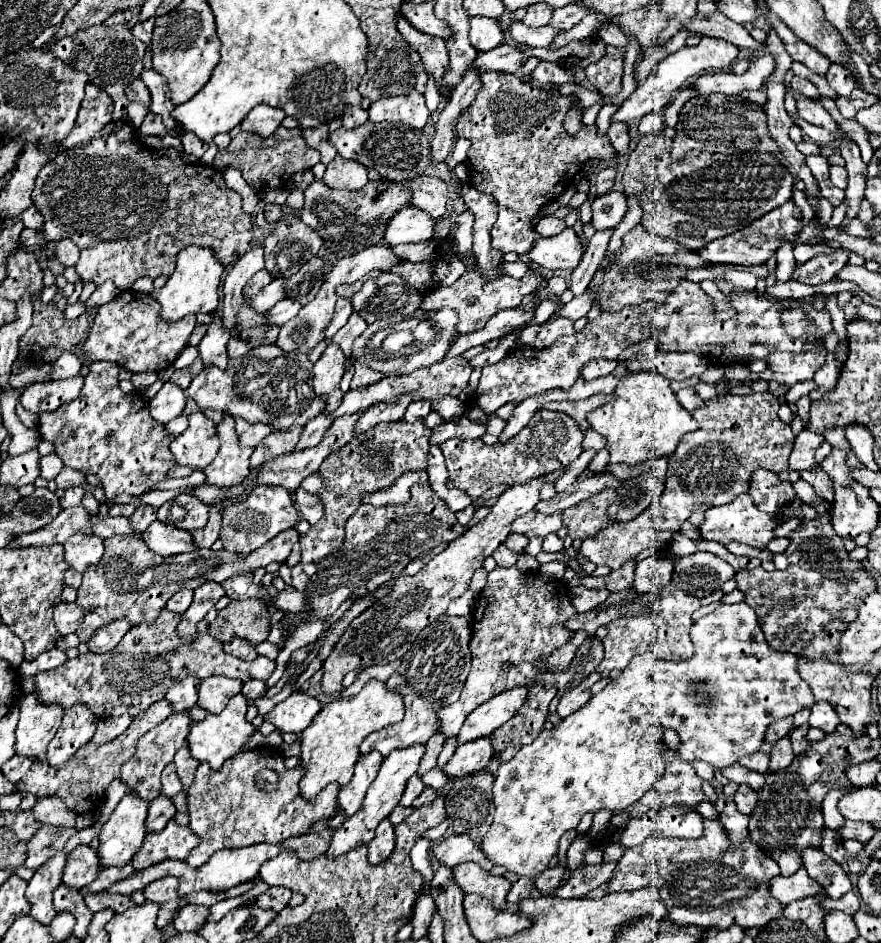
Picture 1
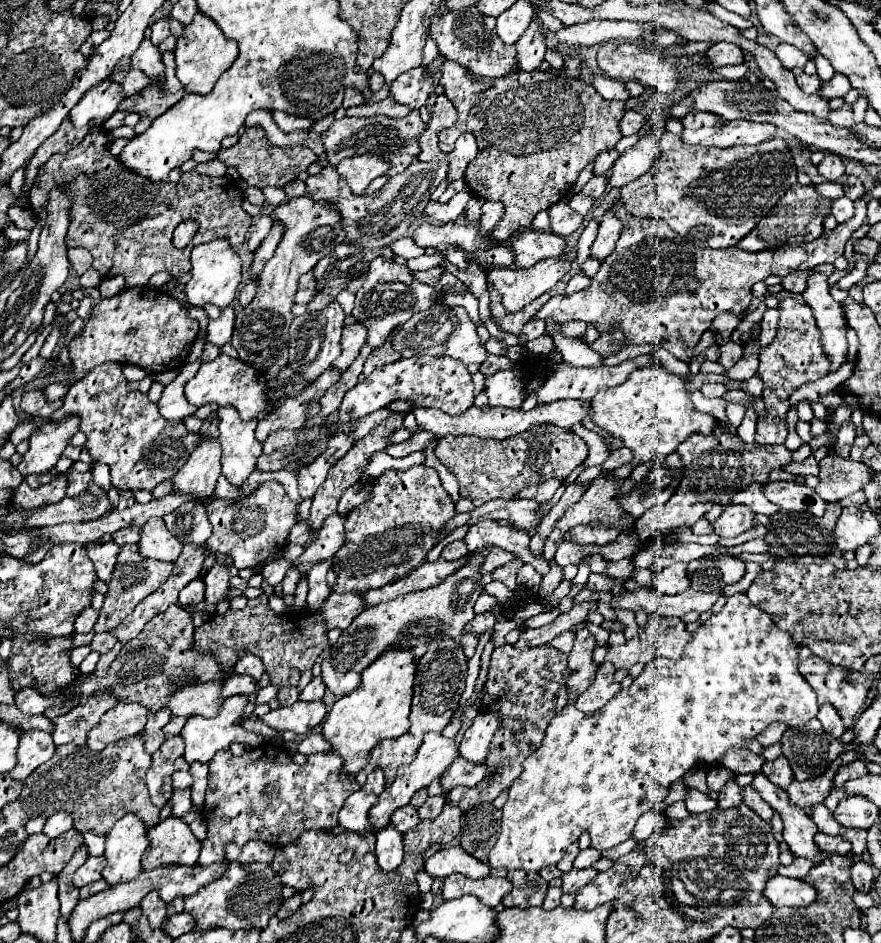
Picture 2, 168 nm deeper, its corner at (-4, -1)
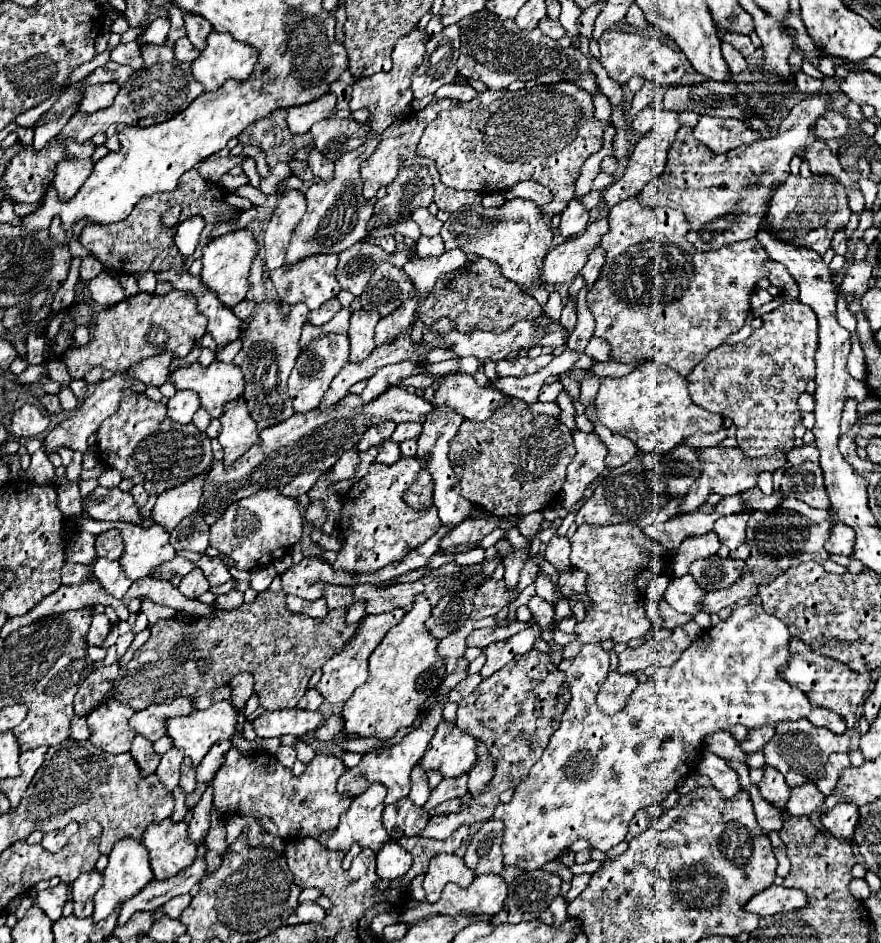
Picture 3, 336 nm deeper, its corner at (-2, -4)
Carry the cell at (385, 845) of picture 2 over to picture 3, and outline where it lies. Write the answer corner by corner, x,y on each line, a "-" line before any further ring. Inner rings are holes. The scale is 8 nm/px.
389,842
389,846
381,848
381,852
377,852
379,878
387,878
387,880
401,878
407,874
411,864
413,864
411,854
407,850
403,850
397,842

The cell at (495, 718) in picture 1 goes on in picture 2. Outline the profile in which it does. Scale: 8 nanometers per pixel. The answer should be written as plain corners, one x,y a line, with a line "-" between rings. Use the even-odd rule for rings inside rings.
481,711
473,719
473,723
467,727
467,731
463,733
463,739
459,745
459,755
473,763
483,763
485,755
489,751
489,743
499,727
501,727
499,715
495,715
491,711

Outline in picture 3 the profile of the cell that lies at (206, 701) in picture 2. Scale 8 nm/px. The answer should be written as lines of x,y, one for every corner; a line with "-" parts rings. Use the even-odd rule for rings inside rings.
175,698
173,702
149,706
141,712
135,712
129,720
129,726
135,734
145,736
147,740
155,742
165,734
165,722
173,716
187,716
193,712
191,698

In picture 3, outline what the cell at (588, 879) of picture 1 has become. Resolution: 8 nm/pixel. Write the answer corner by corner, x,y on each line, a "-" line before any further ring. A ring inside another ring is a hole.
579,874
579,876
573,876
571,888
569,888
569,892
565,894
565,900
567,900
567,902
575,900
575,898
585,890
585,886
589,884
589,878
591,878
591,874

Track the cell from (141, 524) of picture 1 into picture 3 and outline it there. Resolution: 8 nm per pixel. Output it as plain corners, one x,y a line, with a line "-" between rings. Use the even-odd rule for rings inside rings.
117,528
107,530
107,532
101,532
99,536
95,536
95,550
97,550
95,558
119,560
119,556
123,554
123,542
121,542
119,530

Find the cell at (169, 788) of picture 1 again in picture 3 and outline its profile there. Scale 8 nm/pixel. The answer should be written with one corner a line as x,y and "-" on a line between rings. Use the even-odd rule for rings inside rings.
185,758
183,764
181,764
181,788
183,788
185,794
189,794
189,792
195,790
195,786
197,786
197,780
195,780
195,766
191,764
189,758

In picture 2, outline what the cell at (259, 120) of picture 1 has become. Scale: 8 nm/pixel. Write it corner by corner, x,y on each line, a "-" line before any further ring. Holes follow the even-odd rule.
273,111
271,115
273,115
273,121
279,125
279,129
285,133
291,133
295,129
309,129
313,125
313,121
309,121
309,119
293,117
293,115
287,115
283,111

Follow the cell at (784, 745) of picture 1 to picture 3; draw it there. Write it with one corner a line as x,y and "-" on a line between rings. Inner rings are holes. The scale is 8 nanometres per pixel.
771,766
765,768
765,776
759,782
759,790
761,790
761,796
767,802
771,802
773,806
785,810
785,802
789,798
789,786
785,784
785,778
779,770
773,770

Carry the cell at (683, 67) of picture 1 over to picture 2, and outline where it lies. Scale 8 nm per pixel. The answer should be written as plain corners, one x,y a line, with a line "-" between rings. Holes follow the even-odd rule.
715,43
701,55
707,57
707,61
713,67
725,67
725,65
743,63
743,51
739,47
735,47
735,45
731,45
731,43

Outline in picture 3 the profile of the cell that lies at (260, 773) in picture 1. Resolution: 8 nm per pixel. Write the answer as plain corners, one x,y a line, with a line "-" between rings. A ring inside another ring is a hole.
235,746
225,754
225,764
213,780
215,806
223,816
241,814
255,816
261,828
285,842
293,838
319,838
323,832
333,832
339,816
349,808
351,798
337,798
335,786
345,772
345,764
337,756
317,754
303,776
293,776
281,766
273,754
255,752
241,754

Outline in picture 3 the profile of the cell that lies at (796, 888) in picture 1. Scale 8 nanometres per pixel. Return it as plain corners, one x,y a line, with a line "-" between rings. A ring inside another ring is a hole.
769,886
767,890
753,896
743,906
743,910
753,912
757,916
771,916
787,910
799,910
801,906
805,906
805,902
807,898
801,890
793,890
785,886

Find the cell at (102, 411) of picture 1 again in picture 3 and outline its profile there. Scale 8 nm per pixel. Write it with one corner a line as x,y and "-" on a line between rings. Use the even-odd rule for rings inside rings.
125,394
113,418
107,418
97,432
101,460
119,470
123,478
145,486
149,494
161,494
169,488
185,484
203,474
211,462
211,440
195,424
179,424
167,416
161,402
149,400
145,394

